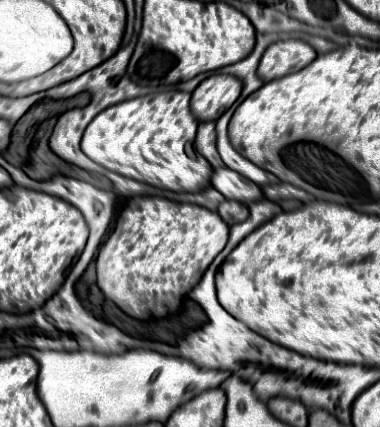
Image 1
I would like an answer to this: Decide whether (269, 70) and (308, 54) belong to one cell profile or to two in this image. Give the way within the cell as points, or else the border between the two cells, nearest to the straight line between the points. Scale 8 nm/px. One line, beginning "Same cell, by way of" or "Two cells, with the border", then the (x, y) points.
Same cell, by way of (270, 73)

